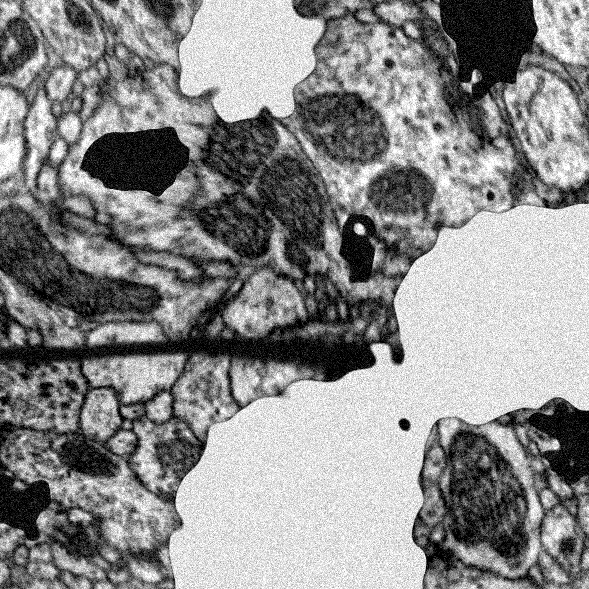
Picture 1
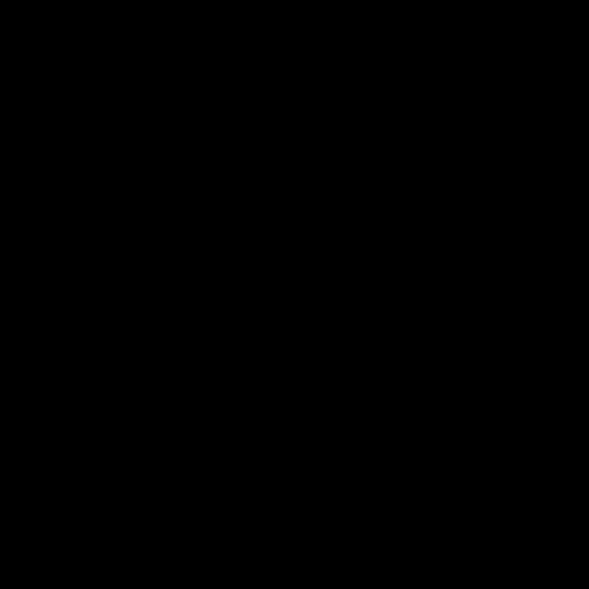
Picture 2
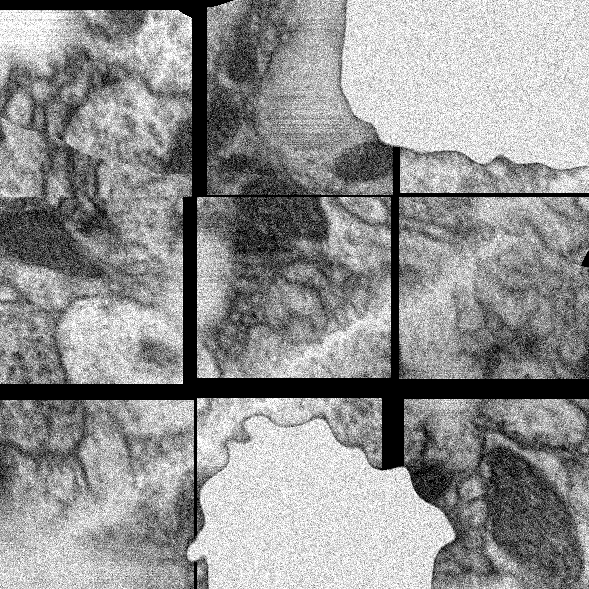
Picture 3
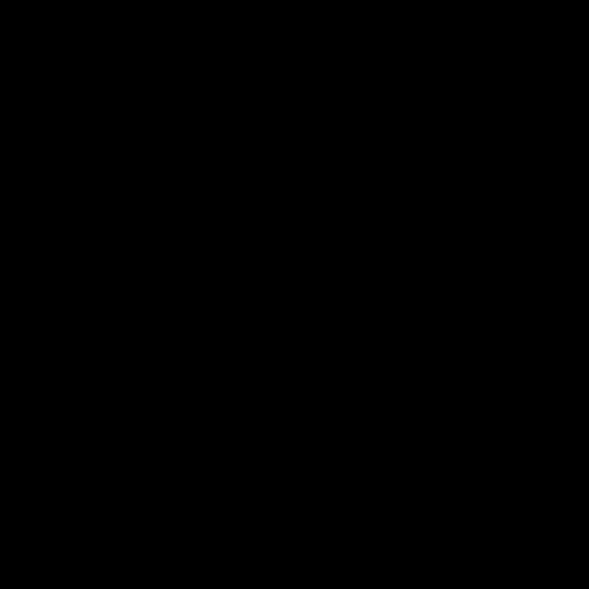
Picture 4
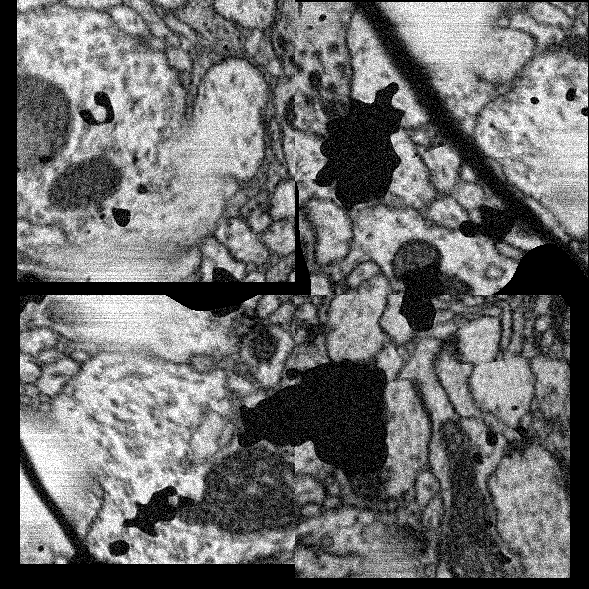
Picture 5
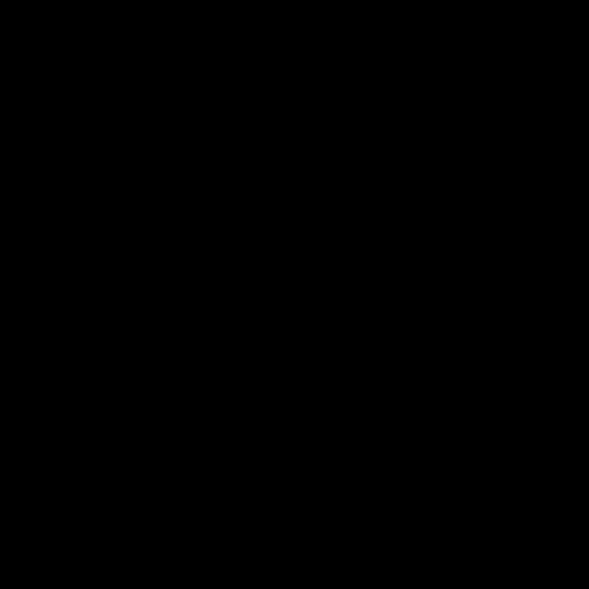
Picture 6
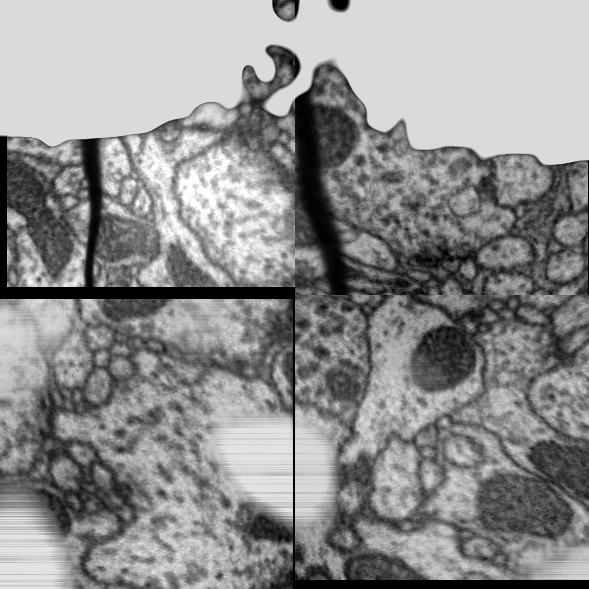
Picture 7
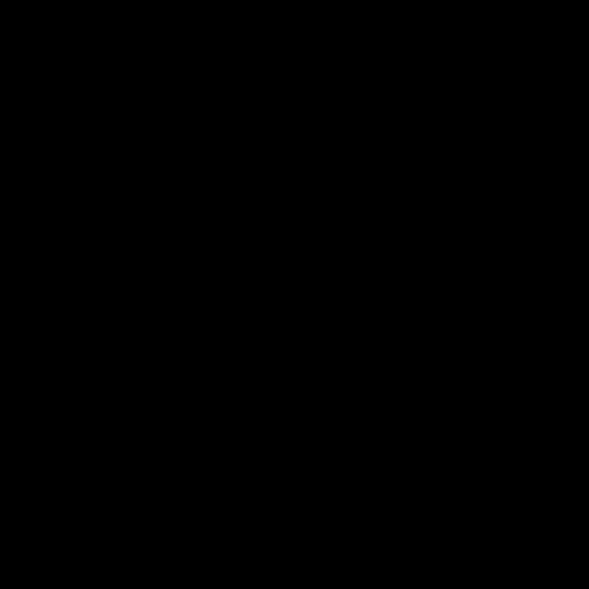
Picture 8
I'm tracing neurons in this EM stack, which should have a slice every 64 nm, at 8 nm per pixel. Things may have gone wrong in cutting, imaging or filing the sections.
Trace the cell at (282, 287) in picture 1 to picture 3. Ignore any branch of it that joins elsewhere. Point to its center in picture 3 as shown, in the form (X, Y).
(277, 301)

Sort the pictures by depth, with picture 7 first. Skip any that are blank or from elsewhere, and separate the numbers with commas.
7, 5, 3, 1

